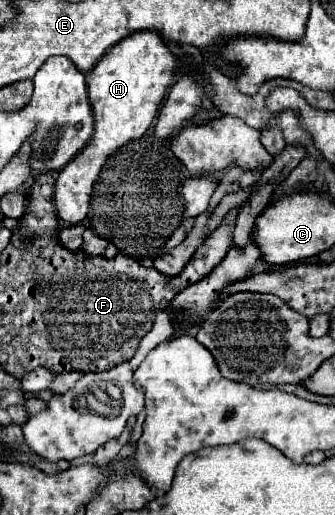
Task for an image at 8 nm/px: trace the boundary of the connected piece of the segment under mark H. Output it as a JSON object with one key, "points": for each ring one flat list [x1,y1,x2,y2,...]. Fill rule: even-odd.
{"points":[[135,32,117,42,93,68,87,82,89,104,93,108,95,130,87,146,61,168,55,184,57,216,69,224,77,224,87,216,93,184,97,182,107,158,121,146,141,138,153,124,167,88,177,72,177,58,155,32]]}

